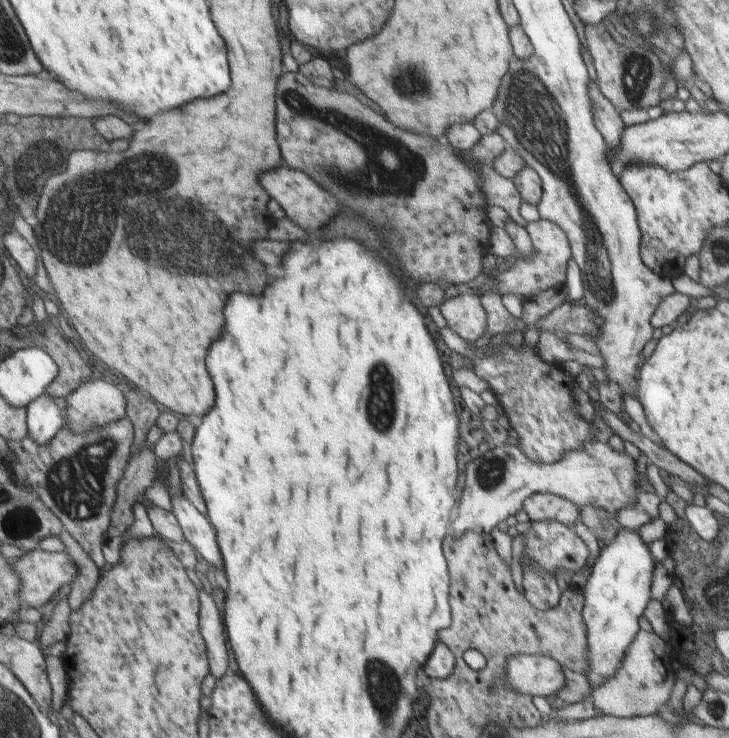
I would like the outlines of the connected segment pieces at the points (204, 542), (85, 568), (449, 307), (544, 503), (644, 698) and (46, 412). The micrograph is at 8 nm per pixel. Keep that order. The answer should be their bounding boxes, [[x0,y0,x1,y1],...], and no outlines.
[[172,496,221,566],[60,530,101,612],[439,290,486,342],[523,493,579,527],[590,630,677,718],[28,390,65,444]]

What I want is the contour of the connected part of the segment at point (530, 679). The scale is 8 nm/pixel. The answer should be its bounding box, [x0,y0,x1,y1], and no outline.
[505,654,563,700]

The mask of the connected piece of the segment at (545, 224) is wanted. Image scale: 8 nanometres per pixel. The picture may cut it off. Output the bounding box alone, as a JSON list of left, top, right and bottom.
[482,218,571,300]

